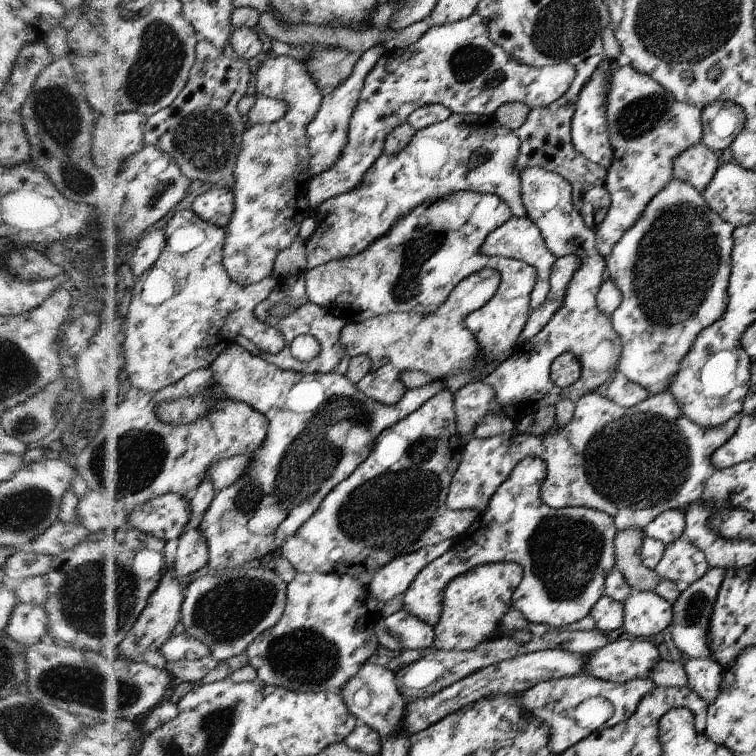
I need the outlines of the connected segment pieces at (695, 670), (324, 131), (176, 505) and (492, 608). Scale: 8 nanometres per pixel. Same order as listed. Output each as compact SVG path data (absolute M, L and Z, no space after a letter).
M712 658L685 659L685 671L688 677L687 686L690 687L702 700L706 700L706 706L714 704L714 700L720 694L720 685L723 679L723 667Z
M386 44L373 46L363 52L358 64L354 66L354 74L336 92L326 96L316 120L308 126L310 152L312 152L312 162L310 162L312 180L316 176L322 176L324 172L332 170L340 162L340 158L342 158L342 154L344 154L344 150L346 150L346 146L350 142L350 124L352 124L352 118L354 118L354 109L358 104L360 92L364 88L364 80L366 80L366 76L370 74L370 70L376 66L376 62L384 53L389 53Z
M168 493L132 510L129 527L167 541L181 539L192 522L192 497Z
M501 562L475 566L452 577L442 596L442 614L434 627L437 637L434 647L444 651L468 651L481 642L498 637L498 622L512 608L513 594L524 580L524 568L516 562Z

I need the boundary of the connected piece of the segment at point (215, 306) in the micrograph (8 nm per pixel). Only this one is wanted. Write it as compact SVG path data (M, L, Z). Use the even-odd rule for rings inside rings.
M184 209L168 222L168 246L152 270L135 280L123 321L127 335L125 349L127 364L124 370L126 386L142 388L146 392L158 392L167 386L184 380L194 371L211 368L225 350L236 343L238 336L253 340L263 351L281 352L286 348L285 335L269 323L258 320L256 308L277 287L280 279L266 278L252 286L242 286L233 279L225 264L225 248L229 240L228 229L206 222L196 211Z

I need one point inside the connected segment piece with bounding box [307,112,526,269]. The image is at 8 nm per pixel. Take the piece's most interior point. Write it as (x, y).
(474, 153)

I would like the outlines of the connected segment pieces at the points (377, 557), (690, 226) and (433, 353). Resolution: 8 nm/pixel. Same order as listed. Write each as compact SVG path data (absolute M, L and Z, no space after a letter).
M442 389L404 421L380 433L368 458L358 465L350 478L328 494L320 510L285 543L282 557L299 572L352 573L366 586L370 584L374 572L392 558L460 537L481 517L480 513L450 510L446 506L449 487L461 464L463 447L456 430L453 393Z
M672 179L666 184L666 188L660 190L657 196L650 201L650 204L646 206L645 213L642 214L642 218L622 236L621 241L614 246L613 252L604 257L608 278L614 280L614 284L618 286L618 290L621 290L622 293L622 304L610 316L613 328L621 336L622 342L621 358L618 361L617 371L624 374L630 382L638 383L638 386L642 386L648 394L655 395L667 392L670 389L670 384L676 378L676 374L680 372L682 362L687 357L686 354L689 354L693 348L698 334L701 334L706 326L713 325L714 322L722 318L722 314L725 314L726 306L729 304L729 278L732 272L734 229L735 227L726 222L717 211L709 206L701 191L693 187L691 183L680 179Z
M492 268L471 274L453 289L446 302L428 314L420 314L420 312L390 313L366 319L366 322L349 323L342 332L342 344L349 349L349 353L353 356L366 354L372 360L369 373L356 384L357 388L368 398L390 406L396 404L404 396L407 387L401 378L406 372L418 370L428 374L430 378L434 378L434 381L441 381L446 376L454 376L456 372L472 370L478 362L478 344L476 344L473 331L466 326L466 318L493 298L500 286L500 276L500 272L492 270Z

